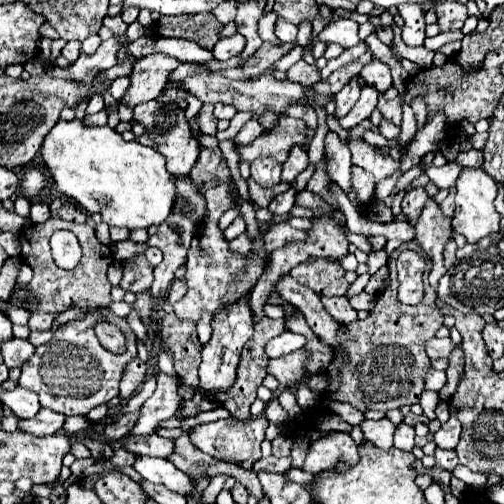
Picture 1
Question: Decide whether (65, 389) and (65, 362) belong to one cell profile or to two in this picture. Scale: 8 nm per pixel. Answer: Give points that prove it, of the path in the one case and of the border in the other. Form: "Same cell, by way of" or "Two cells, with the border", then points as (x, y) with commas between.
Same cell, by way of (71, 375)

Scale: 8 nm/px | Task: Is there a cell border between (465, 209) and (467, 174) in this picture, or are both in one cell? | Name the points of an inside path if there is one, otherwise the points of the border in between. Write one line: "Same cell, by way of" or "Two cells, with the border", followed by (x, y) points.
Same cell, by way of (469, 192)

